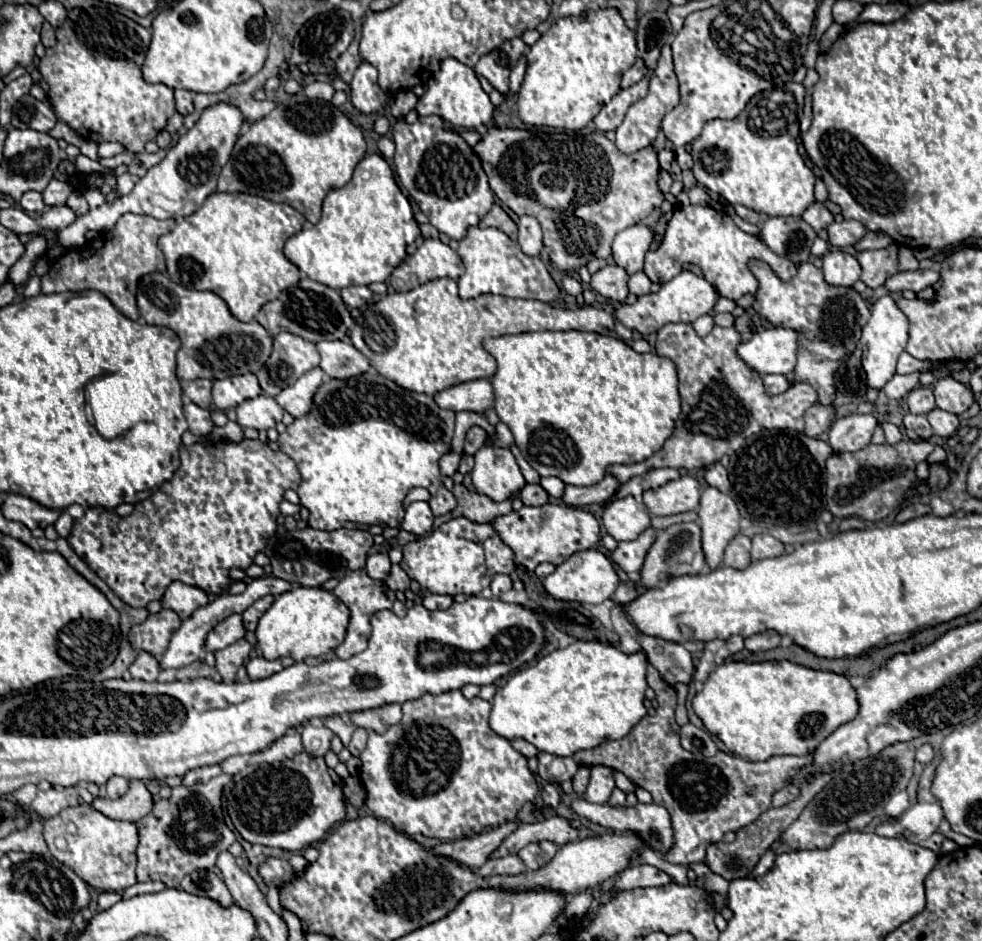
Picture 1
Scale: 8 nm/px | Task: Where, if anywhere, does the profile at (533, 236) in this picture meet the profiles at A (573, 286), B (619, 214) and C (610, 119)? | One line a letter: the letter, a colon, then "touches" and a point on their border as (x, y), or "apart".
A: apart
B: touches (536, 219)
C: apart

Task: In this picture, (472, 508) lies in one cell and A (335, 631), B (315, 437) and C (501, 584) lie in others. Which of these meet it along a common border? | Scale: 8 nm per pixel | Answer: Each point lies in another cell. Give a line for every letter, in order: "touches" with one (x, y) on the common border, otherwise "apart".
A: apart
B: touches (456, 501)
C: apart

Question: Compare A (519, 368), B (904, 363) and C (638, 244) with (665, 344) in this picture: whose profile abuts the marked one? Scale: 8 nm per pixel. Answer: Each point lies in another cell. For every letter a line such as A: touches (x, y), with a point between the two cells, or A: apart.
A: touches (675, 419)
B: apart
C: apart

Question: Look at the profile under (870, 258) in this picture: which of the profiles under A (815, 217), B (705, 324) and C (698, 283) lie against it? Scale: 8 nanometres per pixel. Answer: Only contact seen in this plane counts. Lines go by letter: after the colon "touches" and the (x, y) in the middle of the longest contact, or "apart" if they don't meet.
A: apart
B: apart
C: apart

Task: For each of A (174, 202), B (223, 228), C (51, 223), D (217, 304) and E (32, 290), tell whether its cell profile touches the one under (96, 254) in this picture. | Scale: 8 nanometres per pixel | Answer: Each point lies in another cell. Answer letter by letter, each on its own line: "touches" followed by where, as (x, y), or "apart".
A: touches (139, 214)
B: touches (161, 249)
C: apart
D: touches (136, 289)
E: touches (40, 285)

